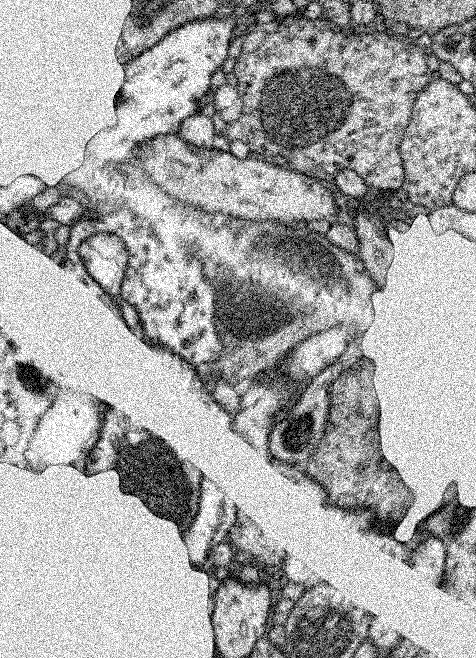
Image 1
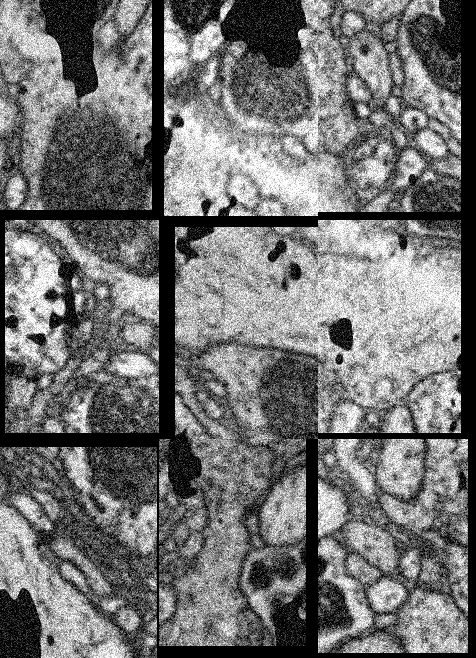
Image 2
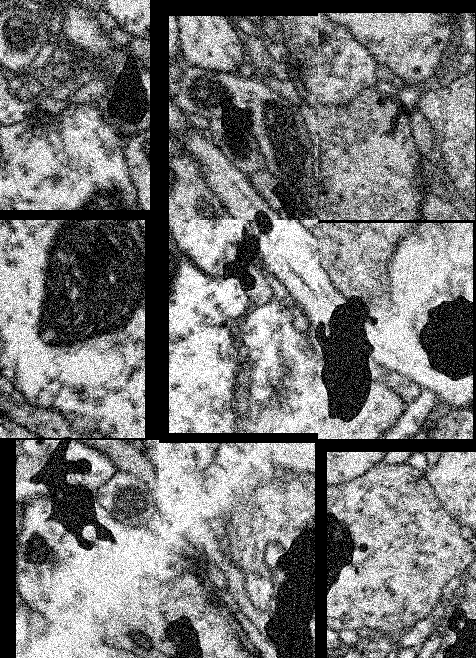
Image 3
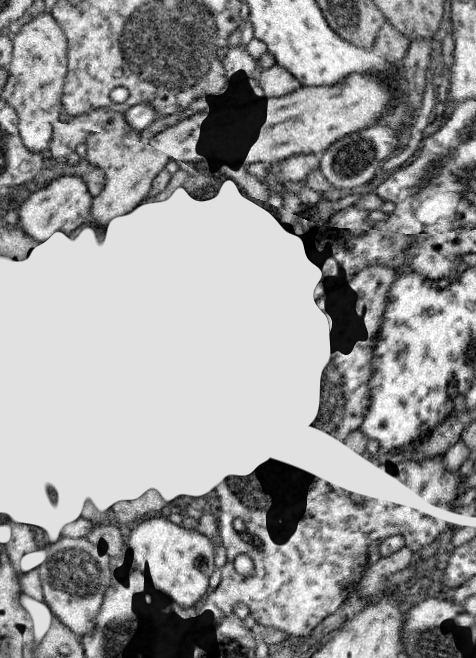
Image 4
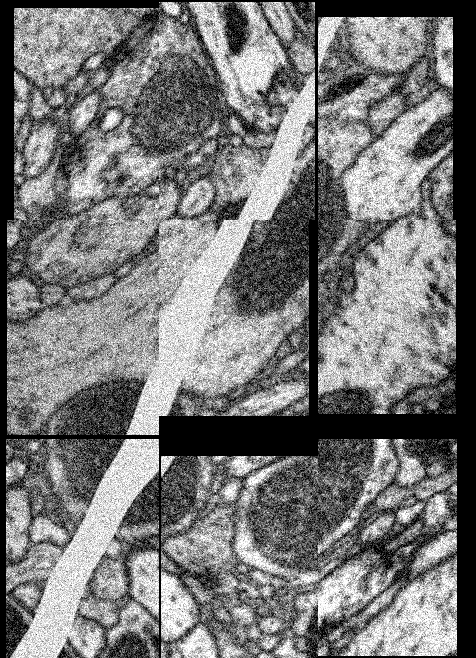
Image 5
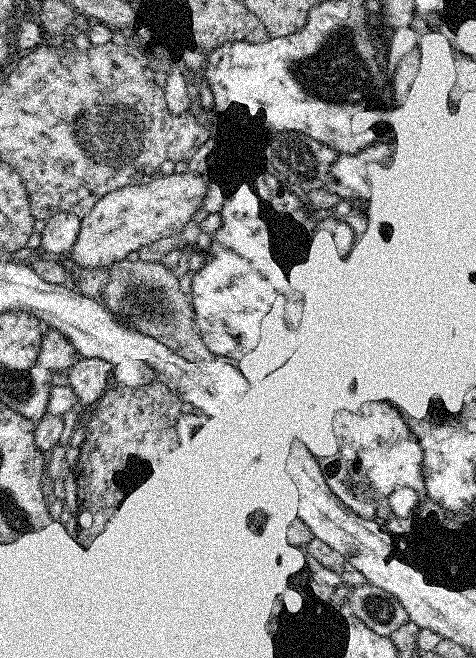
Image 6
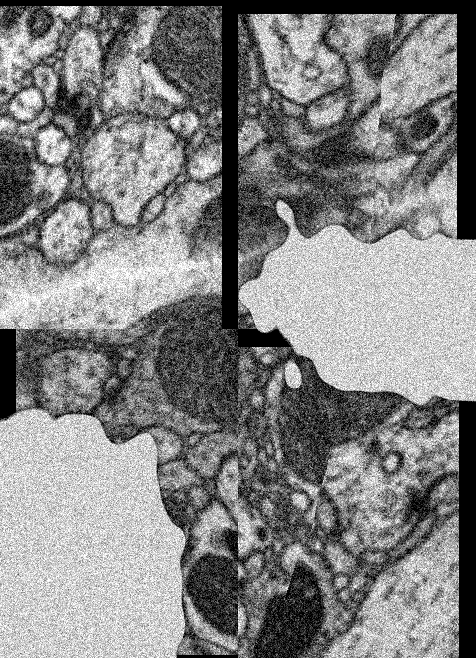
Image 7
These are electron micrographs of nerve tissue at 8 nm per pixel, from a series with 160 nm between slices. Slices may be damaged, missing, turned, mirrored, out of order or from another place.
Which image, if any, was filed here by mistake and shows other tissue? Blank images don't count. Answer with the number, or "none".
none

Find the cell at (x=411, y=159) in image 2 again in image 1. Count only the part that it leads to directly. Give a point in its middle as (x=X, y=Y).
(x=469, y=195)

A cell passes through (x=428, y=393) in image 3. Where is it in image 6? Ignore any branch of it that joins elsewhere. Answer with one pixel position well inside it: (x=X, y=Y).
(x=61, y=232)

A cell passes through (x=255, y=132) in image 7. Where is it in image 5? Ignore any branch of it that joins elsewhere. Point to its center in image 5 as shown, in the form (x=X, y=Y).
(x=201, y=195)

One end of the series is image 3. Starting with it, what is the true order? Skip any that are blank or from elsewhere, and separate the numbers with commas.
3, 6, 1, 4, 7, 5, 2

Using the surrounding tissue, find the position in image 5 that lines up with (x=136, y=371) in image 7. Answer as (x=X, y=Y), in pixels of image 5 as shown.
(x=22, y=463)

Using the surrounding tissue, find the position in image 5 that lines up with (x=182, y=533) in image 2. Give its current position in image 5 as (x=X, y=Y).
(x=269, y=613)

